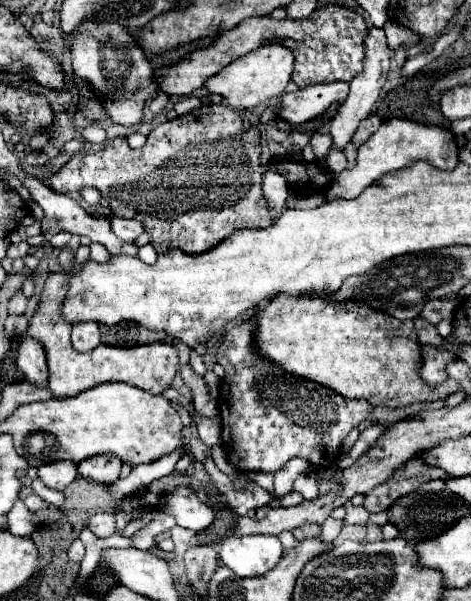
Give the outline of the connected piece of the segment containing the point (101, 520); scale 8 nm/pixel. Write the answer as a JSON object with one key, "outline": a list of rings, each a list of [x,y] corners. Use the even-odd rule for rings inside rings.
{"outline":[[[99,513],[87,519],[87,529],[91,529],[97,537],[109,537],[115,533],[115,515],[113,513]]]}

